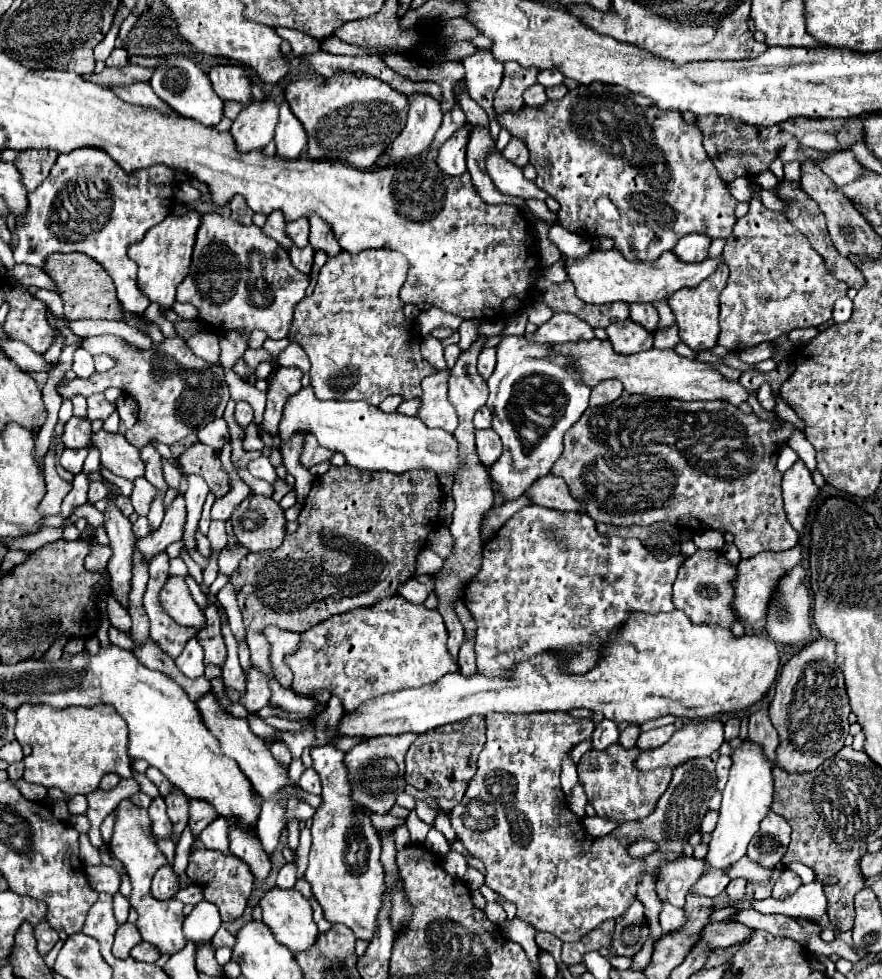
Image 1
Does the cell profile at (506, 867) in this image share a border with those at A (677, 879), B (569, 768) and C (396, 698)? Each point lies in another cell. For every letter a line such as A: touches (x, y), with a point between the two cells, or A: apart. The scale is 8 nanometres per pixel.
A: touches (668, 862)
B: touches (559, 777)
C: touches (526, 712)

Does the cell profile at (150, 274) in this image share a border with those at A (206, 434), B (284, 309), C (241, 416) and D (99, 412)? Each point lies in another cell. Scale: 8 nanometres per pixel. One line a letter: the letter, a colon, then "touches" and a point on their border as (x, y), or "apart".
A: apart
B: touches (191, 258)
C: apart
D: apart

